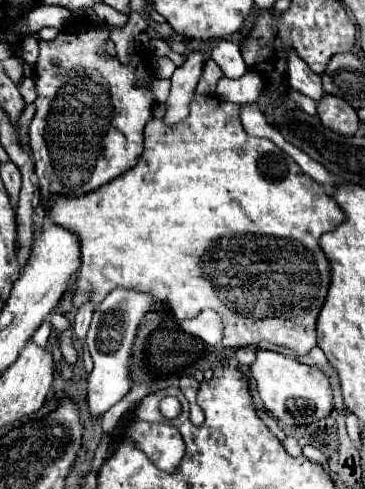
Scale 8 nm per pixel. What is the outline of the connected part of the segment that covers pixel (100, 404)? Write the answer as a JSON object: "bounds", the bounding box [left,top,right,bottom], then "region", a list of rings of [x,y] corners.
{"bounds":[86,286,160,420],"region":[[[116,286],[96,308],[92,316],[92,324],[86,336],[86,346],[94,360],[94,370],[88,376],[88,408],[90,418],[98,420],[106,410],[110,410],[116,402],[120,402],[132,388],[132,348],[138,334],[138,326],[144,320],[144,316],[152,310],[156,310],[160,304],[154,300],[154,296],[140,292],[136,288],[124,288]]]}

